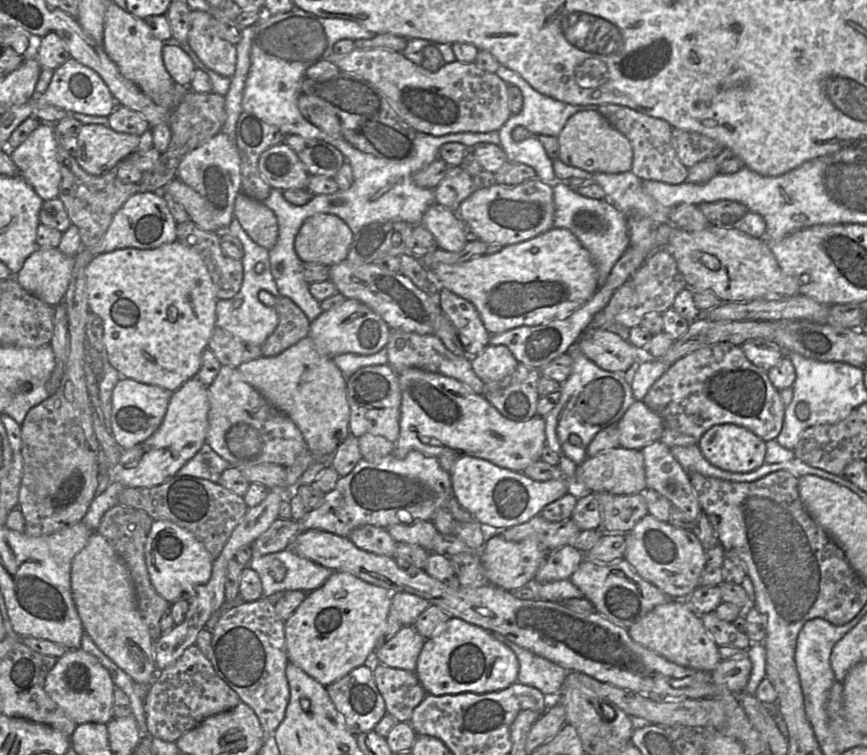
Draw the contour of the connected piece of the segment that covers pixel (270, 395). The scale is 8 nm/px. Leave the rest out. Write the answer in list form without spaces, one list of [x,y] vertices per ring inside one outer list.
[[[307,336],[273,357],[260,356],[238,366],[244,379],[255,387],[273,406],[287,415],[300,430],[309,451],[318,458],[331,458],[337,447],[350,435],[350,408],[347,401],[346,377],[333,358],[321,355]]]

